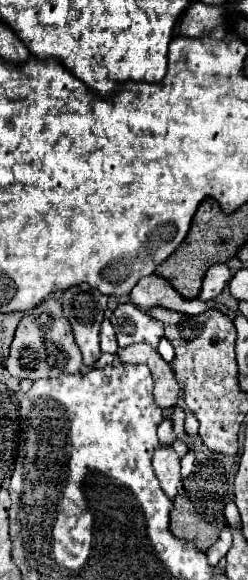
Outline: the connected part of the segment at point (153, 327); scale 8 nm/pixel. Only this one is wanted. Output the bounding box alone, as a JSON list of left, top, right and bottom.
[110,304,162,348]

